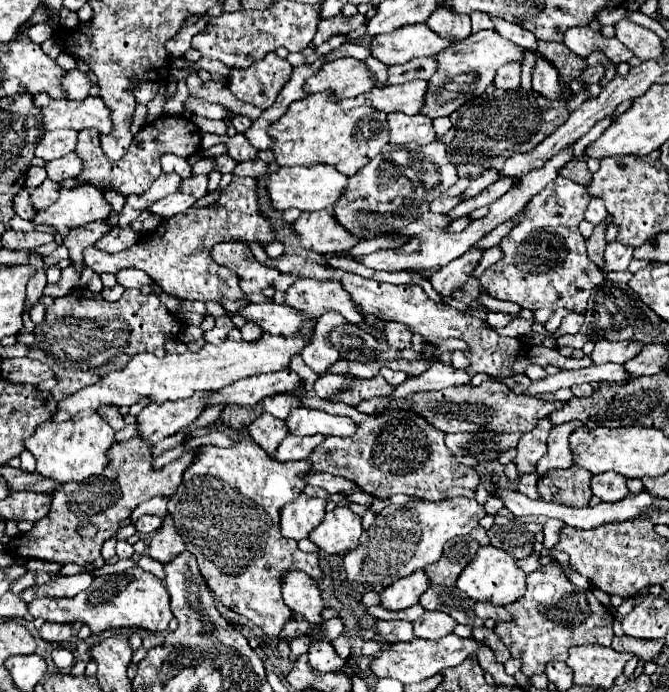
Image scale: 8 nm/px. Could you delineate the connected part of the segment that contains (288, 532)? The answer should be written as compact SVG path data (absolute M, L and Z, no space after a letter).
M302 493L300 499L296 499L294 503L282 509L282 519L280 519L282 535L300 541L308 537L310 531L322 523L324 515L326 515L326 499L318 499L318 497L314 499Z

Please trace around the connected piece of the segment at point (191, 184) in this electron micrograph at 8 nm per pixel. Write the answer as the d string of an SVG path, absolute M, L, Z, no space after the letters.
M198 175L182 181L182 193L190 193L196 199L202 199L208 195L208 175Z

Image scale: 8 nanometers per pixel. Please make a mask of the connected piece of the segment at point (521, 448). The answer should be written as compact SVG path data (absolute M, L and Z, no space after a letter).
M546 417L546 419L540 419L538 425L530 431L530 433L524 433L518 441L518 455L514 459L516 467L518 467L518 473L530 473L536 469L536 463L542 455L546 455L546 441L548 441L548 435L550 435L550 429L552 429L552 421Z

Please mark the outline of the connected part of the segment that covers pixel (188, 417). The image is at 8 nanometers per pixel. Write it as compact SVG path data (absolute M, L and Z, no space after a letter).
M198 391L186 401L150 403L138 415L138 433L148 443L158 443L164 437L174 435L182 427L192 425L200 413L208 407L210 391Z

